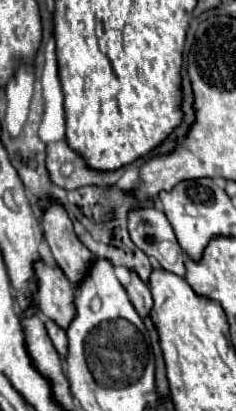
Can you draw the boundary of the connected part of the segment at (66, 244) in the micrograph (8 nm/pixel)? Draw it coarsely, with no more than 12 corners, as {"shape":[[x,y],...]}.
{"shape":[[59,204],[41,218],[43,236],[73,286],[95,254],[75,238]]}

